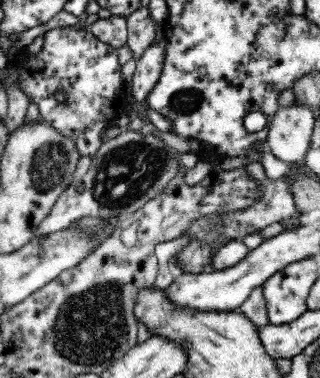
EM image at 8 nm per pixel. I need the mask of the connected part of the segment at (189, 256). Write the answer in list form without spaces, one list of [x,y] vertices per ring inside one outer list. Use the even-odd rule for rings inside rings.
[[[286,176],[267,181],[261,200],[253,205],[239,211],[229,210],[228,212],[199,216],[193,220],[191,227],[183,235],[183,237],[190,239],[190,243],[187,243],[181,251],[174,255],[176,257],[176,269],[180,272],[189,273],[207,272],[209,271],[208,262],[211,261],[211,247],[215,247],[217,239],[241,242],[245,236],[260,233],[271,223],[289,219],[296,211],[290,190],[291,186],[292,181]]]

